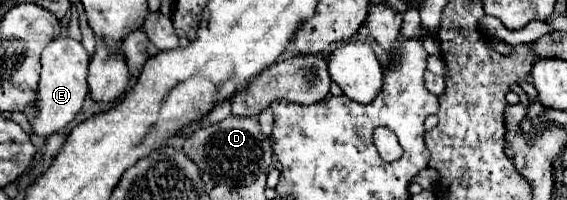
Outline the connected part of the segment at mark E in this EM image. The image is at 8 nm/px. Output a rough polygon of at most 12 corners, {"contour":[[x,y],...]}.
{"contour":[[67,36],[41,54],[35,134],[67,126],[87,96],[89,54]]}

